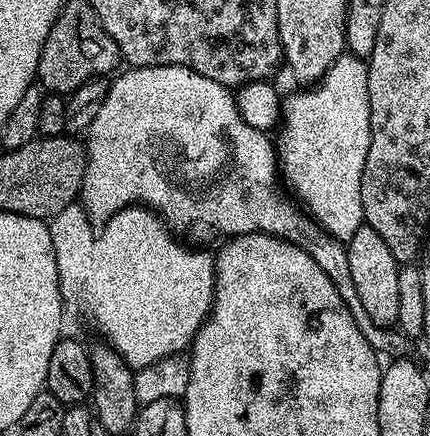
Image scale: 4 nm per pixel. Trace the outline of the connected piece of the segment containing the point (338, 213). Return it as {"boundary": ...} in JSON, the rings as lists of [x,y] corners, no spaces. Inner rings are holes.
{"boundary":[[[345,52],[326,71],[326,75],[311,87],[300,87],[297,93],[292,93],[282,101],[282,124],[279,126],[280,141],[278,137],[278,169],[288,180],[290,188],[296,192],[295,200],[319,223],[331,237],[337,237],[342,242],[347,242],[358,231],[358,227],[364,224],[364,212],[362,211],[362,171],[366,167],[366,151],[370,151],[370,95],[368,94],[368,66],[361,58]]]}

